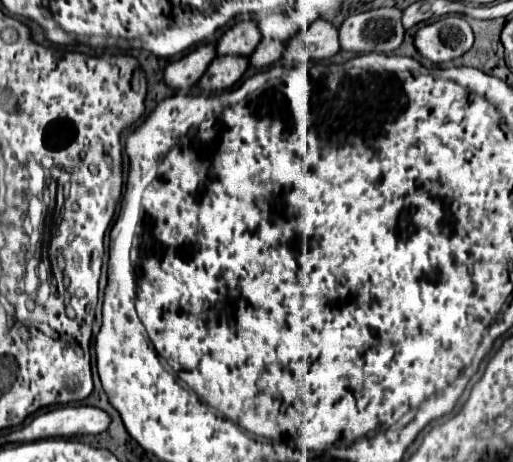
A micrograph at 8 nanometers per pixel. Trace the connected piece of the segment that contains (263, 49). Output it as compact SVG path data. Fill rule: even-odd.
M262 40L256 50L250 56L250 66L252 68L264 68L272 66L274 62L280 60L284 50L284 42L274 42L274 40Z

